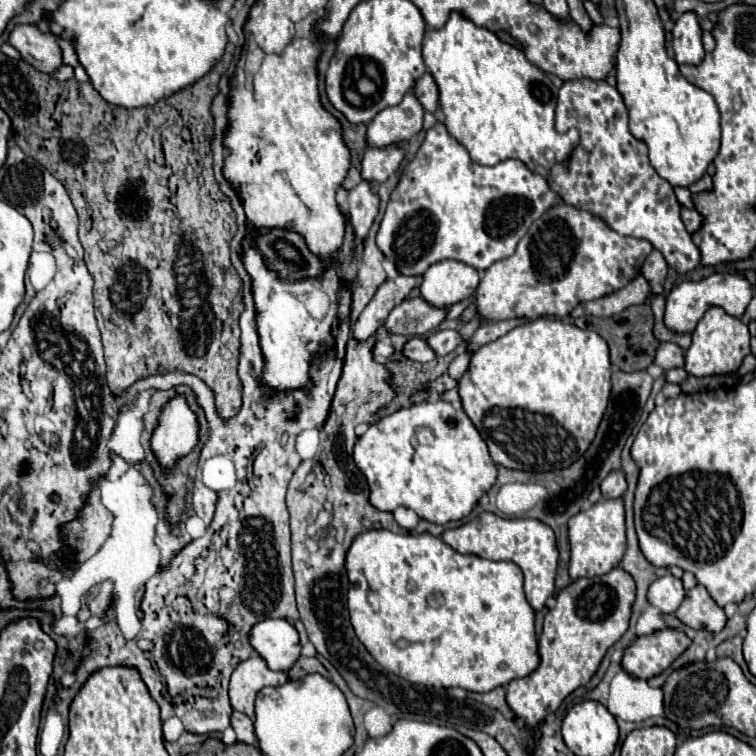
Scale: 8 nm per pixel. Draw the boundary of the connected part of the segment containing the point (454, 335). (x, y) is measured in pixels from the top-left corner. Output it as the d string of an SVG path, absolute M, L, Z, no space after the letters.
M436 331L426 339L426 343L436 355L448 355L458 347L460 335L458 331Z

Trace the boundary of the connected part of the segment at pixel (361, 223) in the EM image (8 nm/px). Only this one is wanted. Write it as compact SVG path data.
M362 181L358 187L348 191L348 213L354 235L366 239L374 217L378 215L378 195L372 193L370 185Z

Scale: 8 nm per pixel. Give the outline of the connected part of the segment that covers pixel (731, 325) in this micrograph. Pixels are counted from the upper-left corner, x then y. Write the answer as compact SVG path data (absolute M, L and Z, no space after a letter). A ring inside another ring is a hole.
M710 307L692 333L692 345L686 351L686 367L684 369L694 377L724 375L724 373L736 371L748 353L750 353L748 327L738 317L728 315L724 309Z

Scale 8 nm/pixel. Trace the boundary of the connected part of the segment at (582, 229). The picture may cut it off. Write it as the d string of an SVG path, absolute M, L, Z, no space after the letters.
M556 205L532 225L534 229L530 229L520 239L512 257L496 261L490 269L484 271L474 299L476 313L480 315L482 323L496 323L504 319L538 319L546 315L568 317L578 303L600 299L628 285L628 281L640 273L644 259L652 251L652 245L648 241L620 235L612 231L600 217L572 205Z

